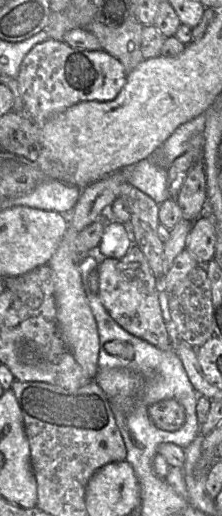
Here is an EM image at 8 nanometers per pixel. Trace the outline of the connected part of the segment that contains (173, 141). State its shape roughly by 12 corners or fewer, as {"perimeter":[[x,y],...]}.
{"perimeter":[[204,112],[181,124],[149,157],[123,167],[129,184],[158,205],[167,168],[203,135]]}

